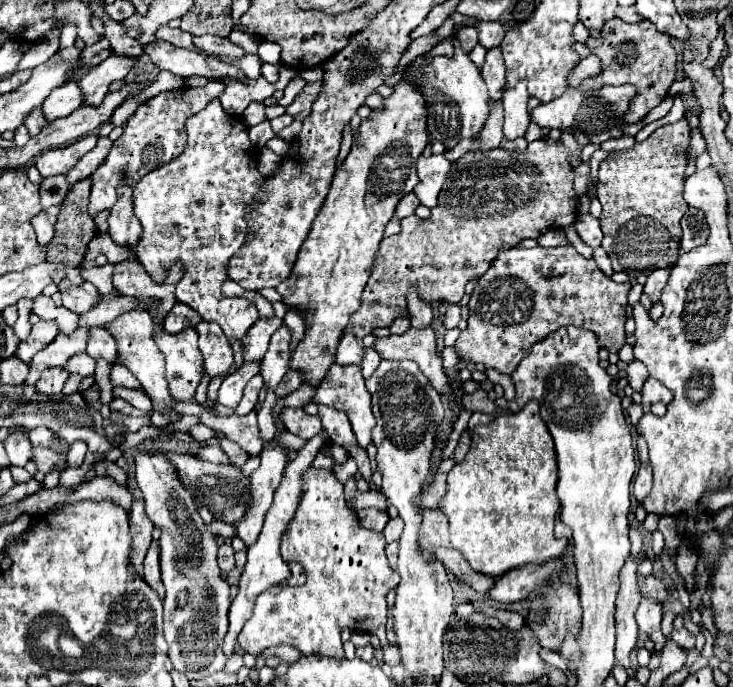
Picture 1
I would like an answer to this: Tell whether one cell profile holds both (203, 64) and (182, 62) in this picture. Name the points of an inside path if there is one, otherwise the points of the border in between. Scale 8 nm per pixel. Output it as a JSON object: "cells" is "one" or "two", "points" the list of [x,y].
{"cells":"one","points":[[192,69]]}

